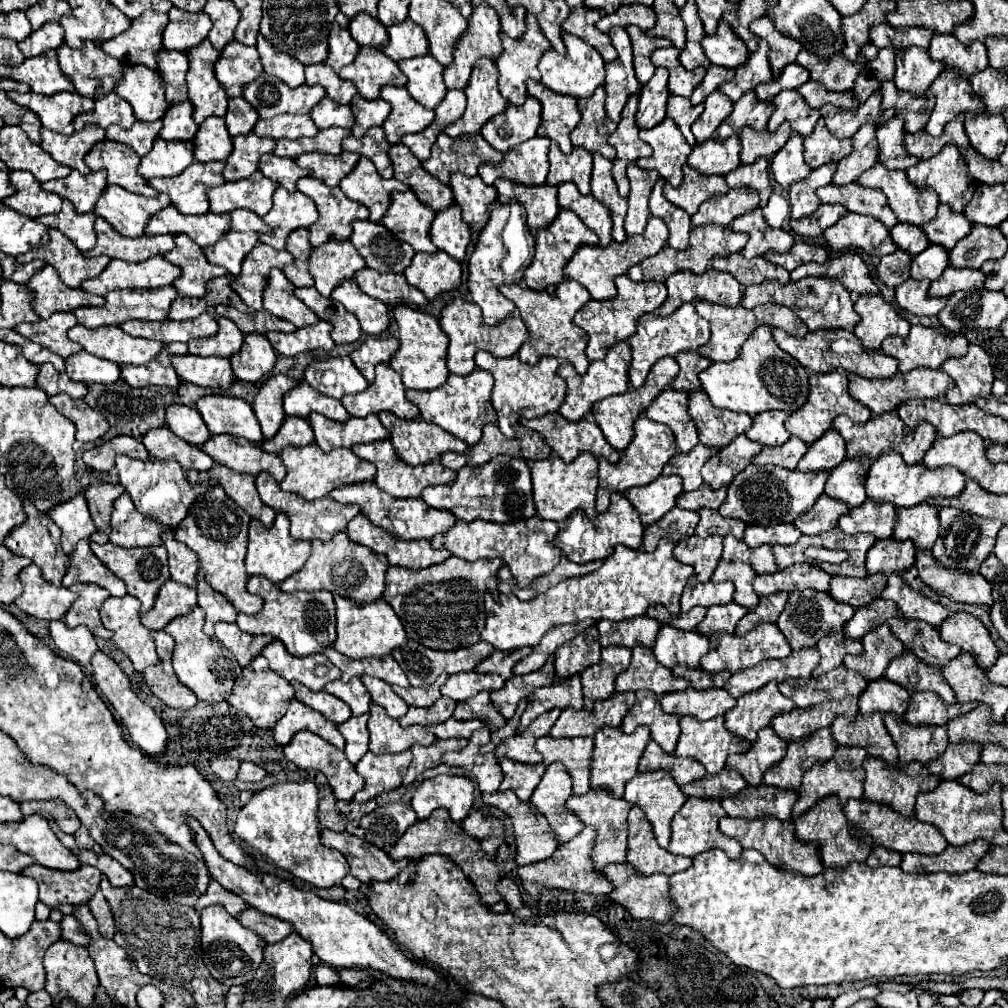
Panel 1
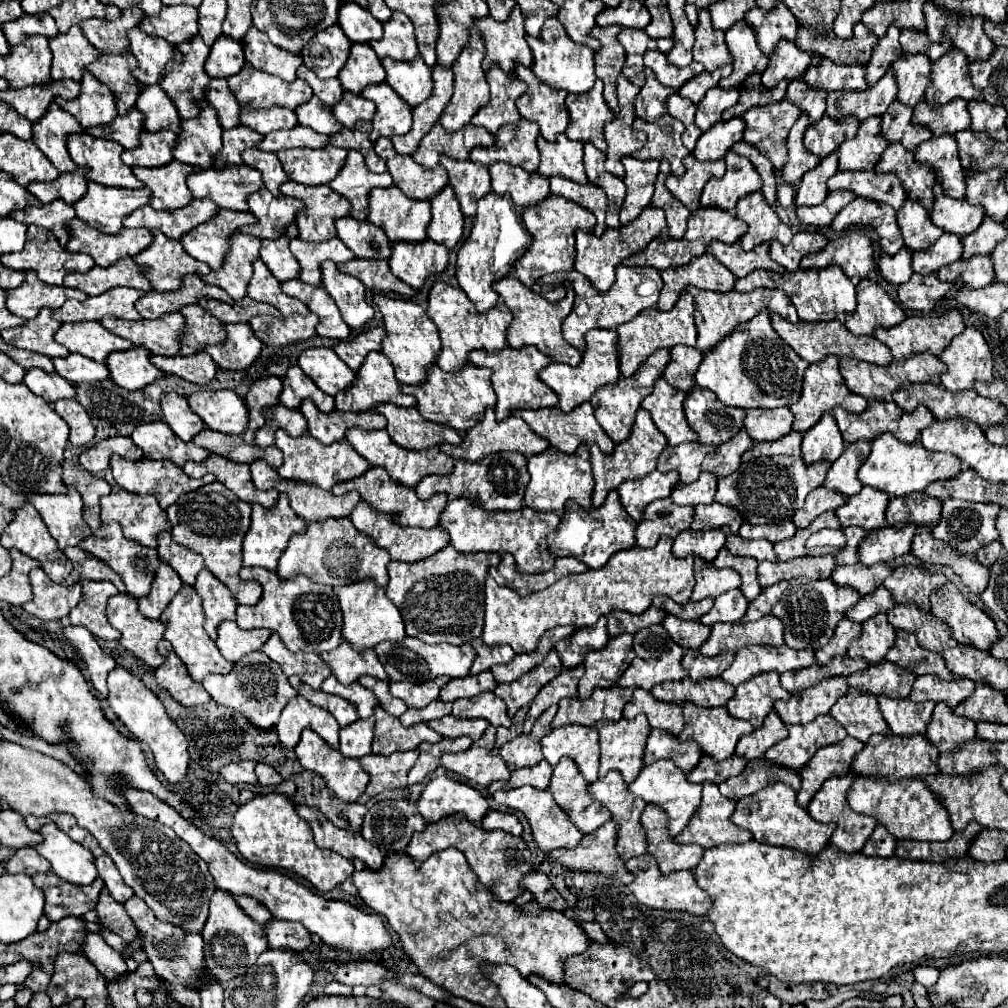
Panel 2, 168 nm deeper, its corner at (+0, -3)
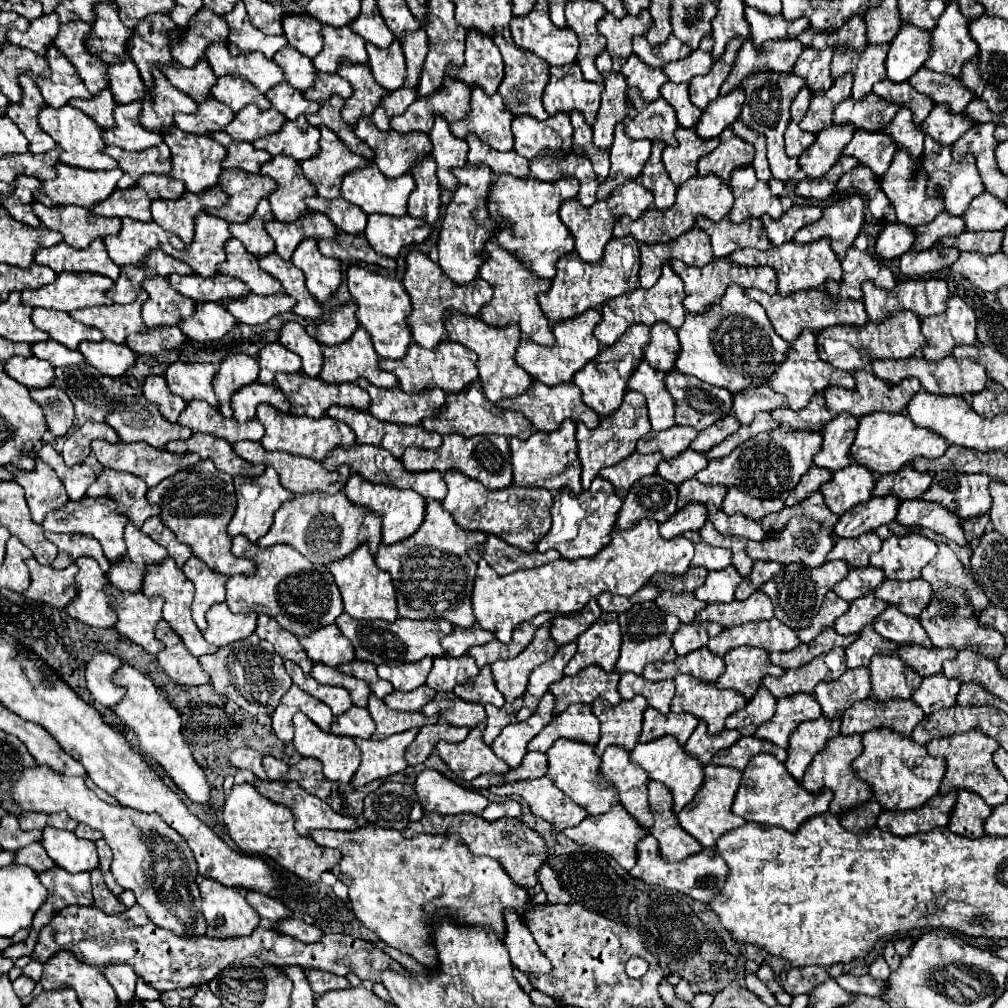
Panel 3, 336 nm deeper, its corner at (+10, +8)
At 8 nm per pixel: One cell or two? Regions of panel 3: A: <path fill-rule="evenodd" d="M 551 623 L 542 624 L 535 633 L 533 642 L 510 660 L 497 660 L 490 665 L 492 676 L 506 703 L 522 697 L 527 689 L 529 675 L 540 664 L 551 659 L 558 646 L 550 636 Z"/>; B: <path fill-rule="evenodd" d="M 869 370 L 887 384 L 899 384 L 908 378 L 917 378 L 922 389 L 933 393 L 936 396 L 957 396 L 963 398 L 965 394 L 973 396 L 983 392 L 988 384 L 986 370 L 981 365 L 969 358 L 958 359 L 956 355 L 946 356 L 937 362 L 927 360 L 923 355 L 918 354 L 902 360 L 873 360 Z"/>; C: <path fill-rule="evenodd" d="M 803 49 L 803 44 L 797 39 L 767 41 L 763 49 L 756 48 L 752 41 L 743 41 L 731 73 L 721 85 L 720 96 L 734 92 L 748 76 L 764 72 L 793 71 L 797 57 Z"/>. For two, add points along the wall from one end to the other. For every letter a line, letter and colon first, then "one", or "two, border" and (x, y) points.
A: one
B: one
C: one

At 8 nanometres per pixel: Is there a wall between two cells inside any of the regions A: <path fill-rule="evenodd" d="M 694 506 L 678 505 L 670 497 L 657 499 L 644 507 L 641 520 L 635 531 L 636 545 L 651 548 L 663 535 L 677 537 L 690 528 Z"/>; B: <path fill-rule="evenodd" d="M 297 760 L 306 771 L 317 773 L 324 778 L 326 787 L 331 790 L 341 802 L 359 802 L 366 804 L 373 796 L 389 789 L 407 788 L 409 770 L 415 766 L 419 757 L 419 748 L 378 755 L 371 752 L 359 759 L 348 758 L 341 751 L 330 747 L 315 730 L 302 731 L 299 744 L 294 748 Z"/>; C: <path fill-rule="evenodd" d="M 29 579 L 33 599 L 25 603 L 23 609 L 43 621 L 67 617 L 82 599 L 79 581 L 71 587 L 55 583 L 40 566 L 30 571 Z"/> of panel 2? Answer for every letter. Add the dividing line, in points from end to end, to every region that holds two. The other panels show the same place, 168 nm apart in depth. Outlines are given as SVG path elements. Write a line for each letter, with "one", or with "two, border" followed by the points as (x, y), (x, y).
A: one
B: two, border (359, 759), (360, 766), (368, 774), (369, 778), (364, 790), (358, 796), (358, 801)
C: one

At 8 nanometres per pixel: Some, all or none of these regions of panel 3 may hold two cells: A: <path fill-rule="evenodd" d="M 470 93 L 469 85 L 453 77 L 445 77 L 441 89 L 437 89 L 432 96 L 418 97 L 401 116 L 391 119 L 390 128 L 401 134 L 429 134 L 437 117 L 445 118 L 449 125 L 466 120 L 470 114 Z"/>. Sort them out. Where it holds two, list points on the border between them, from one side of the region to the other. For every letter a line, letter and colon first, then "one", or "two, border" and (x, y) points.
A: one

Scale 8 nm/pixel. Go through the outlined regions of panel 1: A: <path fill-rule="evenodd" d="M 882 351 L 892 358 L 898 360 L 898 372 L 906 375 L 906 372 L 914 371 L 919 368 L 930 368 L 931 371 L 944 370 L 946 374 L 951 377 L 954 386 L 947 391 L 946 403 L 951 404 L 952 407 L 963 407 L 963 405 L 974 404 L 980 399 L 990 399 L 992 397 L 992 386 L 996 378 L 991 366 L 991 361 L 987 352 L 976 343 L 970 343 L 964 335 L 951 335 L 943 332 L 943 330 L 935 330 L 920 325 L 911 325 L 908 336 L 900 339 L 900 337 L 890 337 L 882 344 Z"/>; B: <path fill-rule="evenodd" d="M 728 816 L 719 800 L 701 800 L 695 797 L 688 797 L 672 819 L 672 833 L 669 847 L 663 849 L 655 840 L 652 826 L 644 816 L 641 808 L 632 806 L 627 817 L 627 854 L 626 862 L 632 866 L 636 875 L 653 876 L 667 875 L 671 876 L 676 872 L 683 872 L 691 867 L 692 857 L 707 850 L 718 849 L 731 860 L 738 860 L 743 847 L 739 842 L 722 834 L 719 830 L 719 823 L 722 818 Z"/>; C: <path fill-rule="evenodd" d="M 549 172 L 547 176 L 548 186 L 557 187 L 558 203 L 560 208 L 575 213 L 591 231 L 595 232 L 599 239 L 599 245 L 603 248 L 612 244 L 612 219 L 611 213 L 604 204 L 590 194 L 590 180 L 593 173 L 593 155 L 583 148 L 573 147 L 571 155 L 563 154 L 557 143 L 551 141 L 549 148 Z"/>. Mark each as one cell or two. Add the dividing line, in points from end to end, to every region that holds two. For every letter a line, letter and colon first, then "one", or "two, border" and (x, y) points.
A: two, border (970, 343), (963, 355), (950, 357), (941, 365), (940, 369)
B: two, border (665, 849), (674, 855), (691, 857)
C: two, border (558, 187), (564, 181), (570, 181), (582, 193), (589, 194)

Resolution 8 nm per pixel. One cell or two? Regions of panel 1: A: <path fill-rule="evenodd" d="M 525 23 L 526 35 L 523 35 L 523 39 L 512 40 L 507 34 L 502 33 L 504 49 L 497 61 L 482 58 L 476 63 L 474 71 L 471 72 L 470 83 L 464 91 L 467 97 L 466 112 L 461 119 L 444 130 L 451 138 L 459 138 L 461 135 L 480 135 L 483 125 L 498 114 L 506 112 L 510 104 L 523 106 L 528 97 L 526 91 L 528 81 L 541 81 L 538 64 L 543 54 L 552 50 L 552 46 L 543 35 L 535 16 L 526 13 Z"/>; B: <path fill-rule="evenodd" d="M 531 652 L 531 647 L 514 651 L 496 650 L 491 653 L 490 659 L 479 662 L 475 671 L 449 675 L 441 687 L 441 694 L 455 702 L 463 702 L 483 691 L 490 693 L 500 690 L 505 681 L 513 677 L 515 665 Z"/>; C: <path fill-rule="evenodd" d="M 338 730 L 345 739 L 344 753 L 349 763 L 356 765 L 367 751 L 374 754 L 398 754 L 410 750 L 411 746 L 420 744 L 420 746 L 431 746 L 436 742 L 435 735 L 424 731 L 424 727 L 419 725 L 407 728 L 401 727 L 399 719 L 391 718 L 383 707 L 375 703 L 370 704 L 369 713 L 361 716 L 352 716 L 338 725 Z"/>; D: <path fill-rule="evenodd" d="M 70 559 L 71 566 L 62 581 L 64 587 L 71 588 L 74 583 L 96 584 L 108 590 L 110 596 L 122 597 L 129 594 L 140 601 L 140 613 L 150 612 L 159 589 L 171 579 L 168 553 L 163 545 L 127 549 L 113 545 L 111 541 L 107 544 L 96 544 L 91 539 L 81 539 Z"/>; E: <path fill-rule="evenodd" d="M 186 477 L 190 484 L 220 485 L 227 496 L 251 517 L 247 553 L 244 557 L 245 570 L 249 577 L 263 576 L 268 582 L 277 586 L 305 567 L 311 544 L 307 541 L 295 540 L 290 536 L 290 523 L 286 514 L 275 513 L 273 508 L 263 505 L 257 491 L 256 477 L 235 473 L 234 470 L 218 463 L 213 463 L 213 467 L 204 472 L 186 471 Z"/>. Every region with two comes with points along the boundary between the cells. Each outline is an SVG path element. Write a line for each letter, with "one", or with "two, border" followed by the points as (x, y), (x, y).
A: two, border (495, 61), (494, 64), (498, 70), (498, 90), (510, 103)
B: two, border (475, 671), (495, 673), (504, 681)
C: two, border (368, 713), (368, 732), (369, 750)
D: two, border (92, 542), (92, 551), (122, 581), (127, 593)
E: two, border (276, 513), (270, 527), (263, 526), (255, 519), (252, 520)

